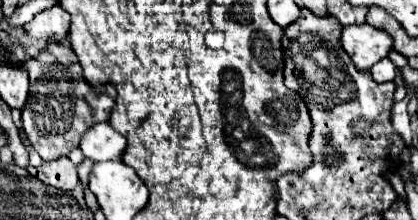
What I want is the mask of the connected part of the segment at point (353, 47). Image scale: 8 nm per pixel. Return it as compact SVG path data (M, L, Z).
M369 23L347 25L341 31L341 45L359 71L371 69L379 59L391 51L391 37L383 29L375 29Z

